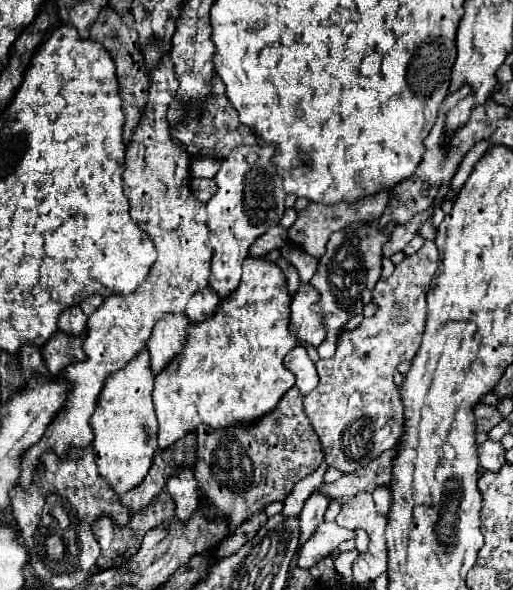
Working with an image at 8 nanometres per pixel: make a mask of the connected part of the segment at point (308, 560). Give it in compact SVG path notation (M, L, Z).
M324 521L322 525L316 527L316 533L300 545L298 549L298 567L300 569L312 569L320 559L332 555L338 545L346 539L350 539L350 533L354 535L354 531L350 529L344 529L336 523L328 523Z

